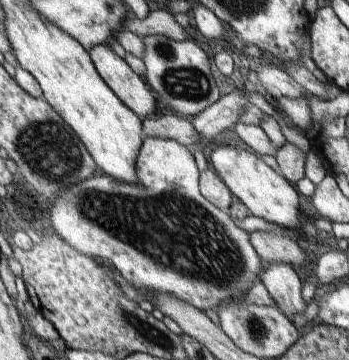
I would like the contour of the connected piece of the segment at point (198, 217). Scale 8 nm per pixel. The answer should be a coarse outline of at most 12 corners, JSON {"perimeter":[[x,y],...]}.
{"perimeter":[[147,137],[138,181],[58,192],[52,231],[136,289],[216,309],[260,283],[251,235]]}

